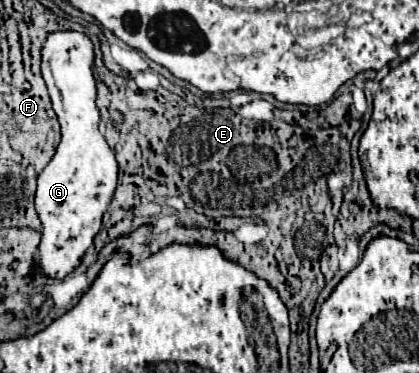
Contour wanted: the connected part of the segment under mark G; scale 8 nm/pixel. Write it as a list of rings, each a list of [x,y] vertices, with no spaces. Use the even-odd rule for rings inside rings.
[[[78,31],[50,33],[42,47],[42,77],[62,127],[62,141],[52,161],[38,175],[36,211],[44,227],[38,263],[48,277],[62,279],[78,267],[94,235],[100,231],[102,215],[116,189],[118,163],[98,131],[100,111],[96,107],[94,43],[90,37]]]

